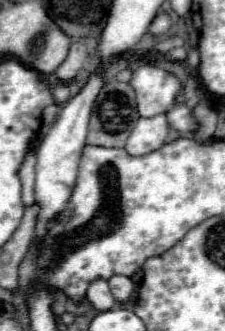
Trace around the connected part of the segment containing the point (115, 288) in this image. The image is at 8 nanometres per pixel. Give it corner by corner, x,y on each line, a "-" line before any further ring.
112,276
108,280
108,286
110,286
110,290
118,302
126,302
134,292
134,284
128,276

